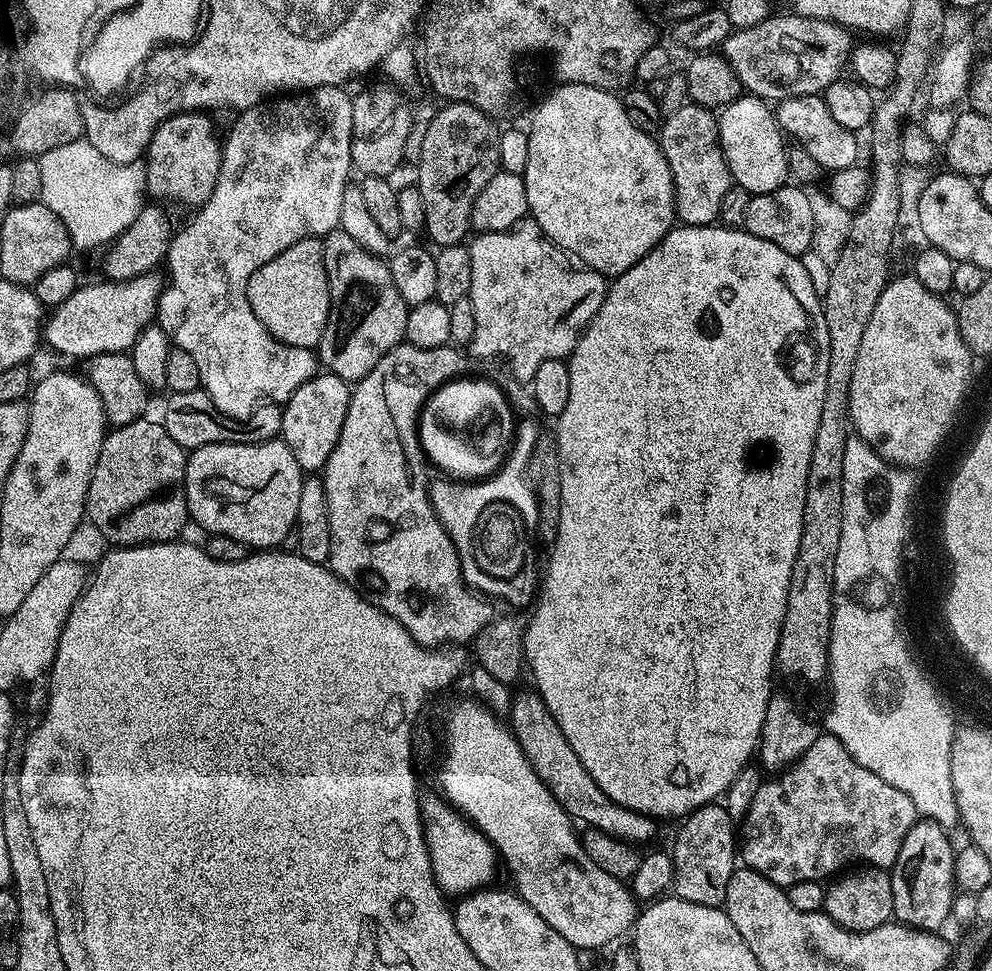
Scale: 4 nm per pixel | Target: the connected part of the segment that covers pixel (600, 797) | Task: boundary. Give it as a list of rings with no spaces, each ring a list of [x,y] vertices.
[[[529,690],[518,693],[508,708],[506,720],[522,754],[526,754],[534,774],[538,774],[540,781],[547,786],[550,794],[573,821],[581,820],[584,826],[597,828],[637,846],[643,845],[643,840],[648,840],[655,834],[657,821],[653,817],[631,812],[621,804],[616,804],[596,785],[594,778],[590,778],[586,766],[578,762],[578,754],[574,754],[570,742],[566,742],[562,726],[558,726],[558,722],[554,722],[554,714],[546,710],[546,702],[542,702],[539,692]]]

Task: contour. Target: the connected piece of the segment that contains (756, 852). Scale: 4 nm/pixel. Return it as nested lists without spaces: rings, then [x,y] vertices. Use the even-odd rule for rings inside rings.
[[[821,734],[806,754],[773,776],[776,776],[773,780],[768,778],[763,781],[739,825],[738,856],[743,867],[752,868],[785,890],[794,882],[827,881],[851,860],[864,860],[860,862],[891,869],[910,826],[914,826],[918,819],[914,802],[910,802],[898,786],[882,782],[874,770],[866,770],[866,766],[849,754],[838,738],[827,734]]]

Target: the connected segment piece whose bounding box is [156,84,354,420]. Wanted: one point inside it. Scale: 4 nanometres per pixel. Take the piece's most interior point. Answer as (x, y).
(283, 170)

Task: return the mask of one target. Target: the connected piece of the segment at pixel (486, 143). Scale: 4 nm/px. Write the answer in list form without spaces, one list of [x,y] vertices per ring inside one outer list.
[[[448,102],[443,107],[430,122],[430,130],[426,130],[418,161],[418,187],[426,210],[424,232],[440,248],[465,239],[463,236],[470,232],[472,207],[478,194],[501,171],[498,158],[501,129],[496,128],[497,121],[472,104]]]

